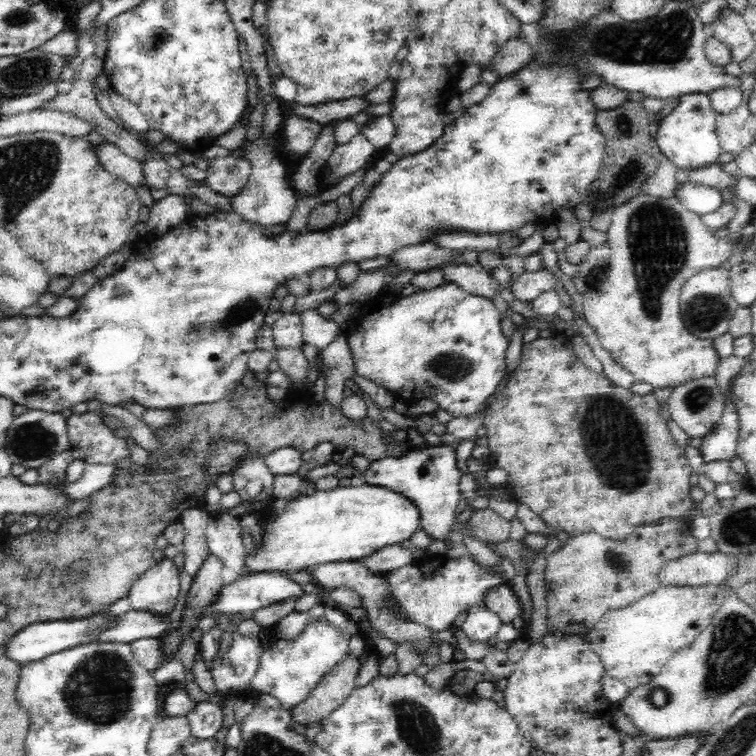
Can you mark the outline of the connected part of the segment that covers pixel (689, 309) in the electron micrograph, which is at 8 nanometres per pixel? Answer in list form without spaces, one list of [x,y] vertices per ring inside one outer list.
[[[711,267],[686,279],[681,289],[679,307],[686,330],[694,336],[713,339],[728,332],[730,318],[738,307],[731,294],[729,271],[722,267]]]

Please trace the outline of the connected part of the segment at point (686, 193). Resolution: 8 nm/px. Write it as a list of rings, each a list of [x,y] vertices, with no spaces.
[[[686,181],[678,184],[674,197],[682,203],[686,210],[698,214],[700,217],[713,214],[721,209],[722,192],[710,186],[699,186]]]

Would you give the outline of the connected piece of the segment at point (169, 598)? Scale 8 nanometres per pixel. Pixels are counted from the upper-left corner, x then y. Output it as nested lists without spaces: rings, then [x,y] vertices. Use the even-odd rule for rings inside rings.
[[[166,557],[139,575],[125,598],[130,608],[162,618],[172,612],[179,590],[180,566]]]

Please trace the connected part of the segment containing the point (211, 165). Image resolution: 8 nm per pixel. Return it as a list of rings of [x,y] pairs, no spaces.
[[[230,154],[224,158],[208,158],[208,169],[205,171],[205,185],[213,192],[234,198],[248,183],[251,163]]]

